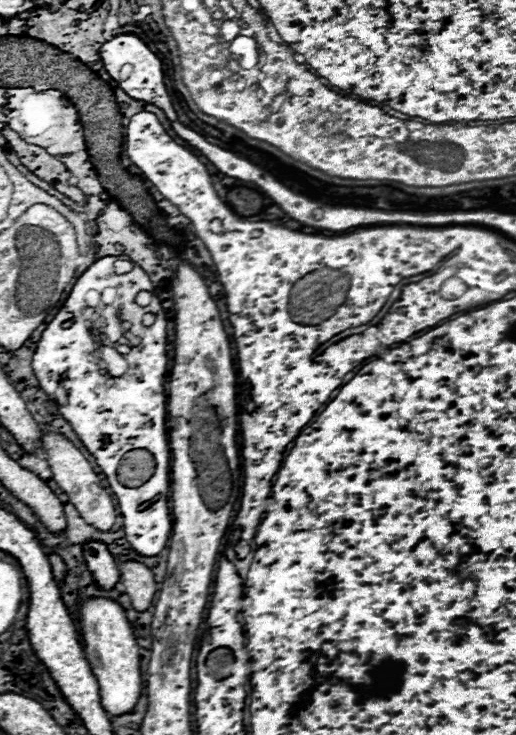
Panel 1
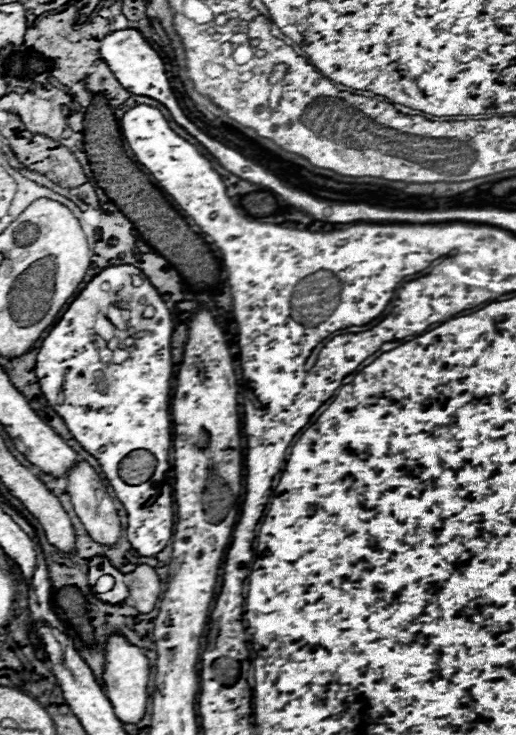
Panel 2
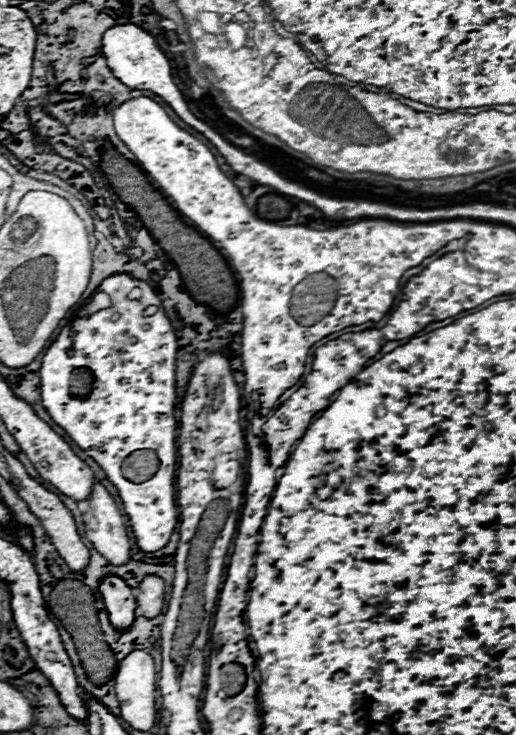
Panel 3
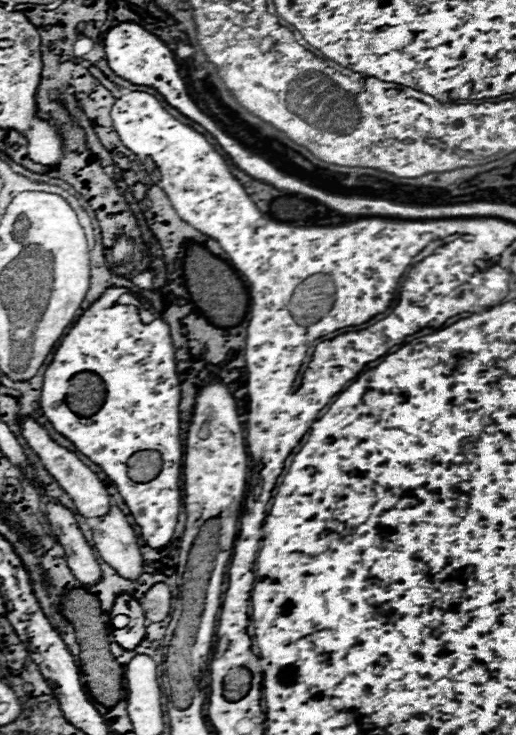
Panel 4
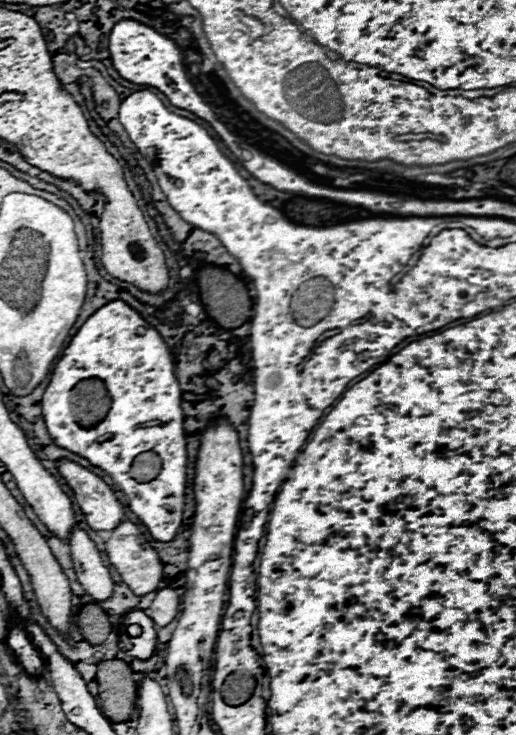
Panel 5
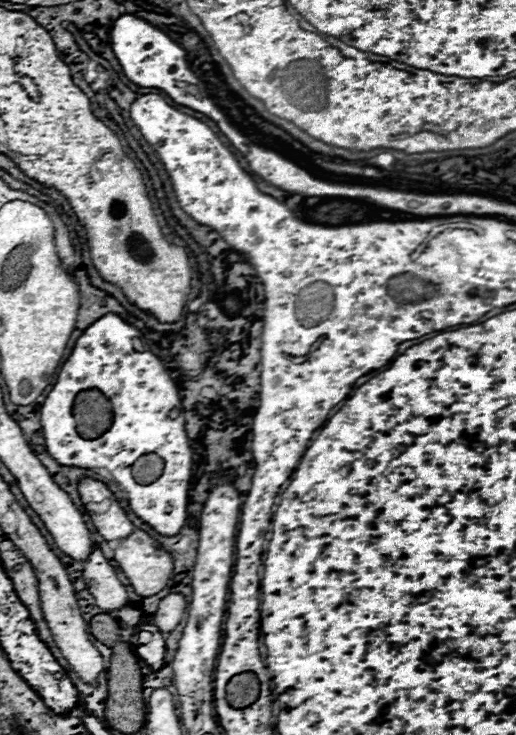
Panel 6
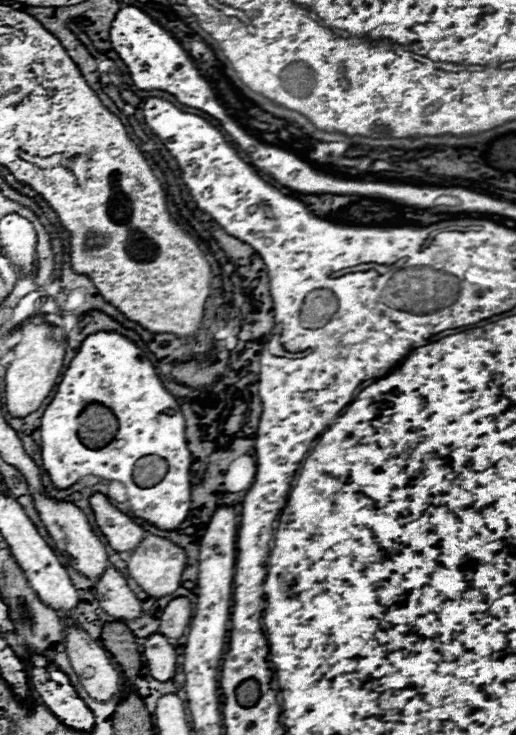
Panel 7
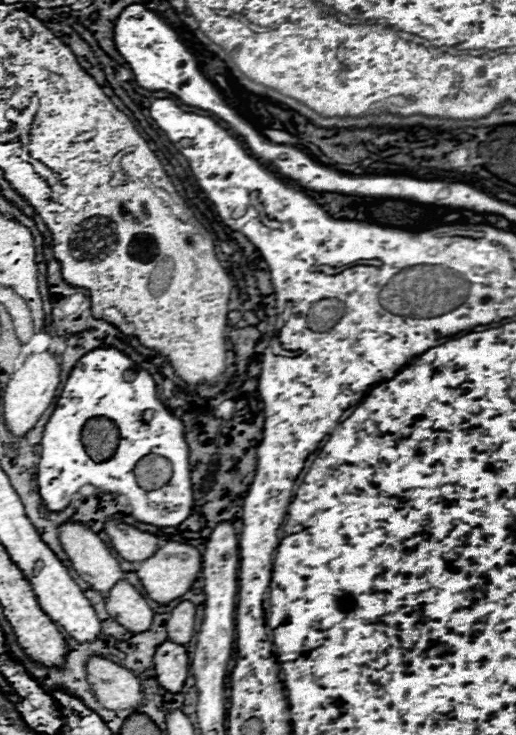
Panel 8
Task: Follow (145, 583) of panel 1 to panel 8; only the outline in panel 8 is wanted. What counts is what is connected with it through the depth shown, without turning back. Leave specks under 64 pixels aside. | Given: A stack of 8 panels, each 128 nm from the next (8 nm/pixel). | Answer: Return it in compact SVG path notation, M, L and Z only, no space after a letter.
M188 600L180 602L168 618L166 624L168 630L168 638L176 644L188 644L192 640L192 636L196 634L196 606Z

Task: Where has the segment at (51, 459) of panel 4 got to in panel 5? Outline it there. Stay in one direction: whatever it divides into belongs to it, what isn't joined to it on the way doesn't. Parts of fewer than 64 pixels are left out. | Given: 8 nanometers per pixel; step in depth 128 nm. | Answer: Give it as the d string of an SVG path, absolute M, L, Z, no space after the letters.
M62 460L56 466L76 494L76 502L90 528L98 532L110 532L126 518L122 504L100 476L68 460Z

